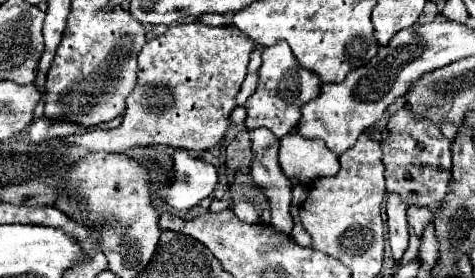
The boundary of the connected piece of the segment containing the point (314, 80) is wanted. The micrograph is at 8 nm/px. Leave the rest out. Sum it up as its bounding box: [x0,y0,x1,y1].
[245,41,321,137]

